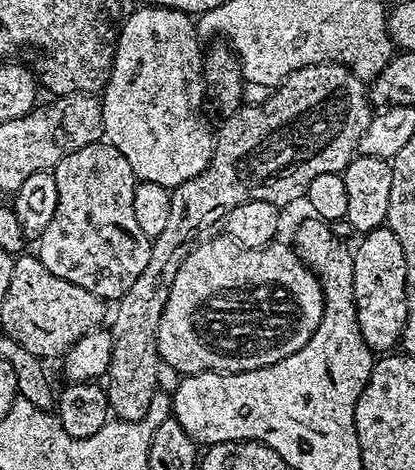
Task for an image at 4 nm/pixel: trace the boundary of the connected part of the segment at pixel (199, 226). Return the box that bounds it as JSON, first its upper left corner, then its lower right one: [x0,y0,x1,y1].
[104,62,374,422]

